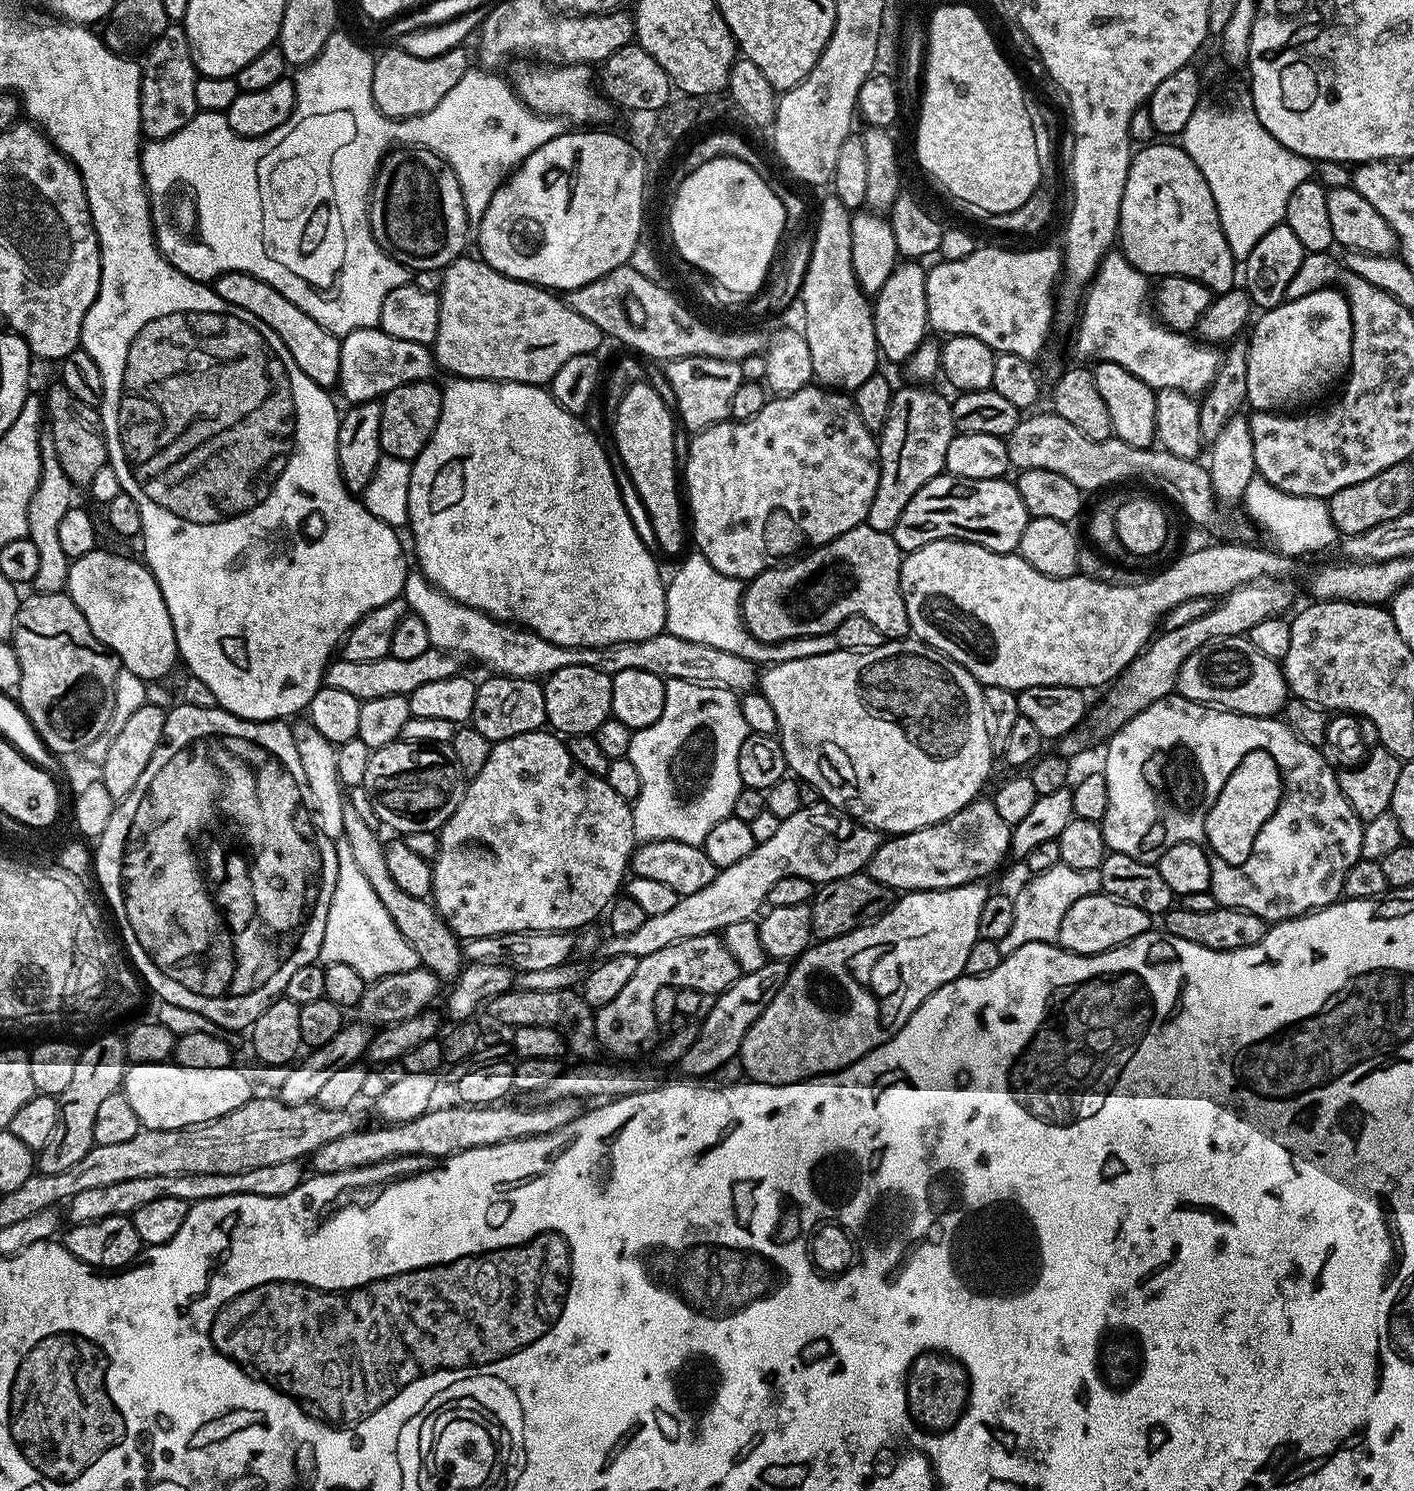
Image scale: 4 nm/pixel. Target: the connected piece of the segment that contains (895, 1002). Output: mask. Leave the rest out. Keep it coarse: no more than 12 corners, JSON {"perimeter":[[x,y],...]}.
{"perimeter":[[983,883],[809,946],[748,1028],[757,1084],[841,1072],[964,975]]}

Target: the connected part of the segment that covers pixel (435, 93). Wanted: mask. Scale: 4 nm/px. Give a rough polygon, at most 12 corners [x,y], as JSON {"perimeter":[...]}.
{"perimeter":[[391,46],[372,66],[378,110],[426,114],[468,72],[459,46],[416,58]]}

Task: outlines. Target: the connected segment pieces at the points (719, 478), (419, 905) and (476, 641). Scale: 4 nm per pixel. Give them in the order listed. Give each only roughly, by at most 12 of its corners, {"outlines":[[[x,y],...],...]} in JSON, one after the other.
{"outlines":[[[811,383],[688,440],[695,547],[747,582],[868,519],[877,437]],[[345,803],[343,839],[386,914],[442,982],[465,963],[461,941],[427,899],[406,894],[386,844]],[[418,570],[402,598],[432,647],[496,674],[646,670],[737,694],[756,661],[666,630],[563,648],[459,604]]]}

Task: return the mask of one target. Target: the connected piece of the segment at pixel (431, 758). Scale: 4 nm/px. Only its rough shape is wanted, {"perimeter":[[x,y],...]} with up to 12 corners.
{"perimeter":[[451,743],[373,751],[362,787],[381,825],[436,832],[464,797]]}

